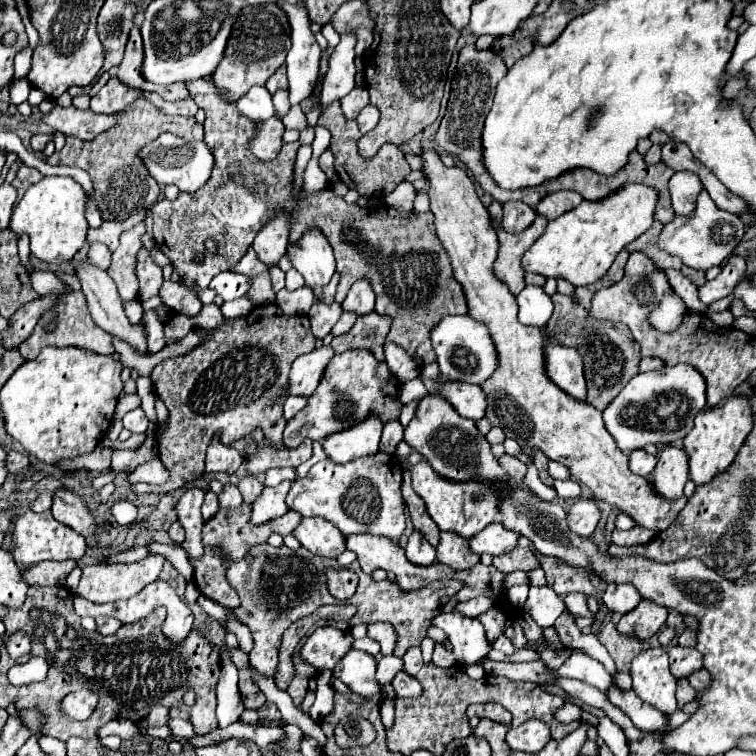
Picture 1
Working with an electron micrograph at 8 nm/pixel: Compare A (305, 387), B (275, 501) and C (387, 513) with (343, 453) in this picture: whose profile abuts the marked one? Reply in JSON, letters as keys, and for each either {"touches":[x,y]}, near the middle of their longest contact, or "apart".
{"A":"apart","B":"apart","C":{"touches":[352,460]}}

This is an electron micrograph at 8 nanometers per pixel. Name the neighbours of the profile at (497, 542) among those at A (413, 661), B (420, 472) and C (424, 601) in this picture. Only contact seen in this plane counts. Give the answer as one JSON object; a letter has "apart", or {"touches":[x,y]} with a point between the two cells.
{"A":"apart","B":{"touches":[482,530]},"C":"apart"}

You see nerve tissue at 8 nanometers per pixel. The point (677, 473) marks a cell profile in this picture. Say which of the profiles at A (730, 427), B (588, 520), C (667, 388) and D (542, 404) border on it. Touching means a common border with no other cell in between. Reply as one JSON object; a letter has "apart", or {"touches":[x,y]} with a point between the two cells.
{"A":{"touches":[687,461]},"B":"apart","C":{"touches":[674,445]},"D":{"touches":[658,493]}}

